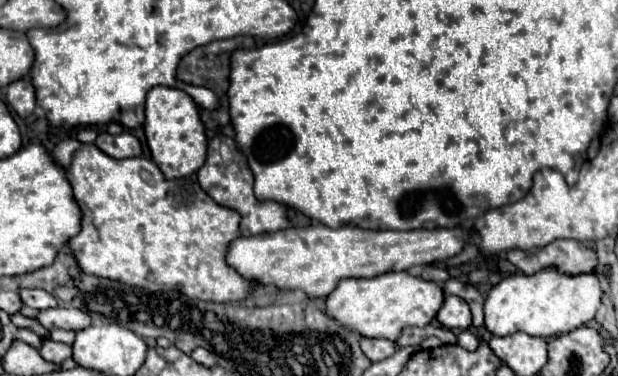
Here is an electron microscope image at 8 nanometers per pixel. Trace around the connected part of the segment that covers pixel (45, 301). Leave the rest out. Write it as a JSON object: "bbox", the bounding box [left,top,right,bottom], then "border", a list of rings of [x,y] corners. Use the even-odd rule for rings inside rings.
{"bbox":[20,289,58,311],"border":[[[20,289],[20,297],[28,307],[34,307],[38,311],[58,305],[58,299],[52,293],[46,293],[42,289]]]}

